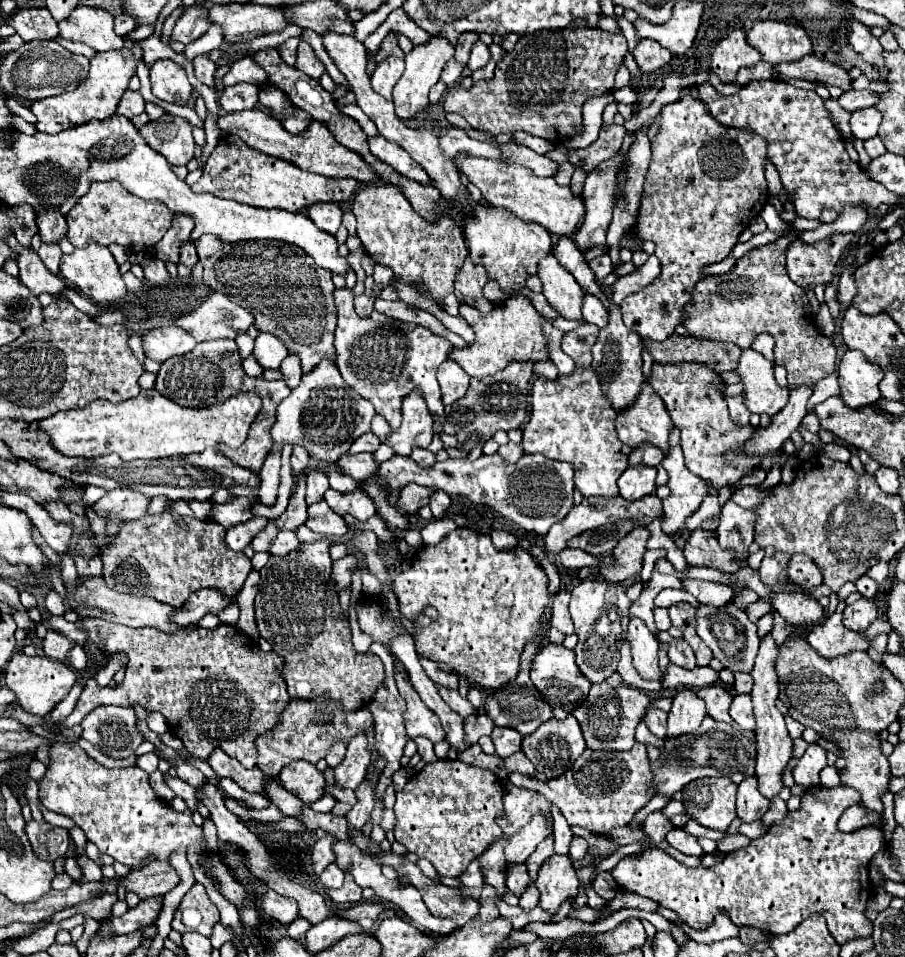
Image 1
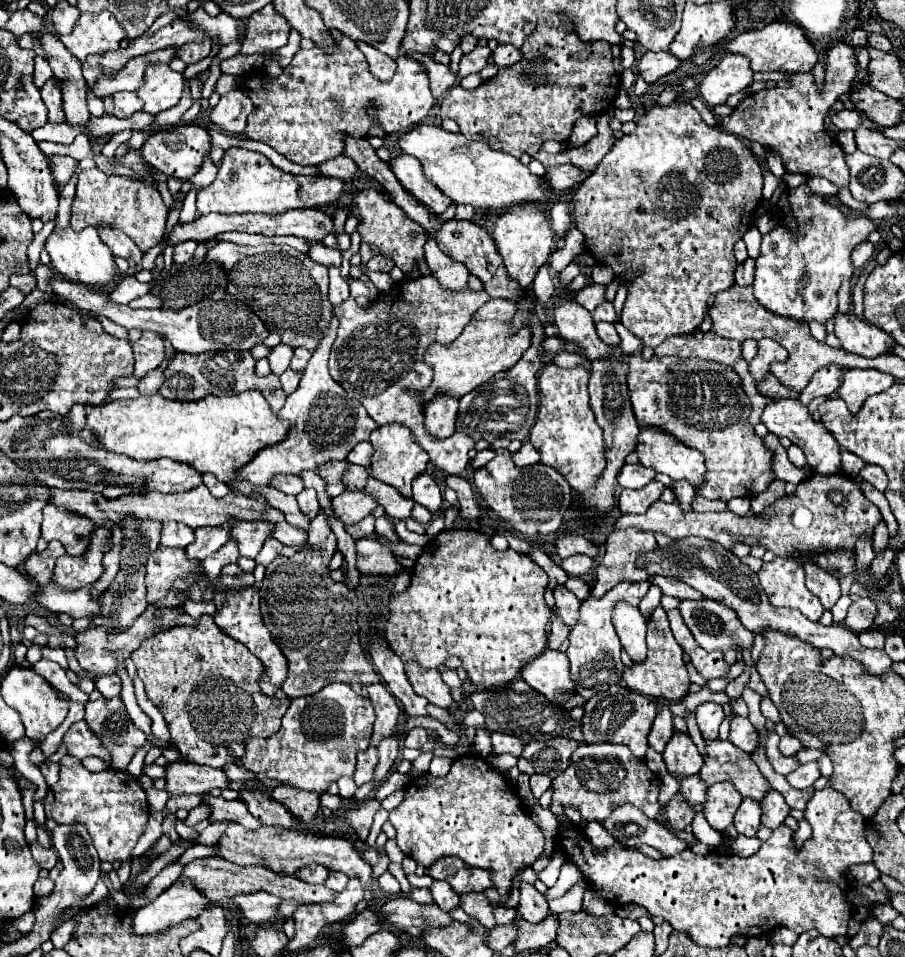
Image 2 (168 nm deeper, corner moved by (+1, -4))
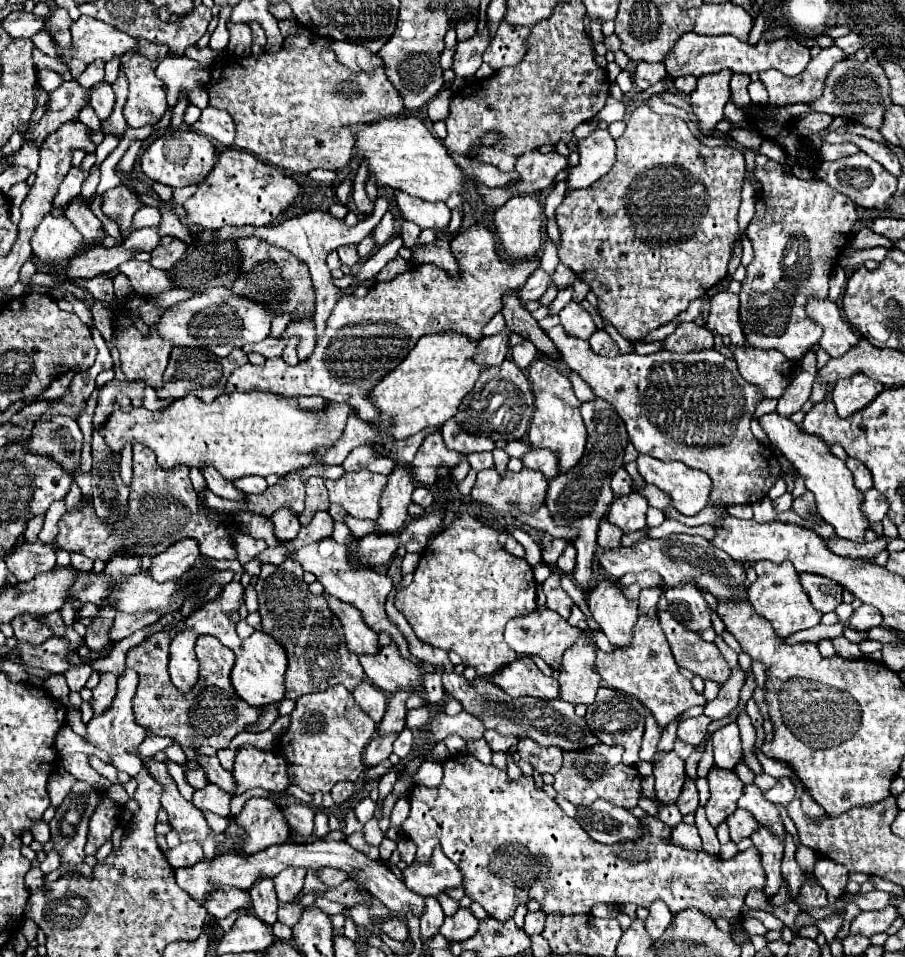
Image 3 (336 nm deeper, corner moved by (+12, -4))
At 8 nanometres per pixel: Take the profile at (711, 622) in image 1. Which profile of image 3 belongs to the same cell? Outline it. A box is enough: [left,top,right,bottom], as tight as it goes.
[665,584,713,634]

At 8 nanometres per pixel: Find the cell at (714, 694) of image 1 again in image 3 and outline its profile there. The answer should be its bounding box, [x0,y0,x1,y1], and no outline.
[677,714,711,746]

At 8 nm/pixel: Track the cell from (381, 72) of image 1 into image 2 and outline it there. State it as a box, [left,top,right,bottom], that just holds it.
[356,42,396,80]

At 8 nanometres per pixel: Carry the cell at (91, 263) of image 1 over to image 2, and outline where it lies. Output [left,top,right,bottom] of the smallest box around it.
[46,226,116,288]

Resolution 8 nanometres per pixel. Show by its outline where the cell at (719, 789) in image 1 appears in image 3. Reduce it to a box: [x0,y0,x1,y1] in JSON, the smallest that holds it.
[705,770,743,826]

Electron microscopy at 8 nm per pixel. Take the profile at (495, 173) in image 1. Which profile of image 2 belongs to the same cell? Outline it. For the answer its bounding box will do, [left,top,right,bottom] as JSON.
[398,124,550,210]

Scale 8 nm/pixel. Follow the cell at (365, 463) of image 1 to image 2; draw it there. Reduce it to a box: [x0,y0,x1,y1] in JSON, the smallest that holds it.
[318,462,350,498]

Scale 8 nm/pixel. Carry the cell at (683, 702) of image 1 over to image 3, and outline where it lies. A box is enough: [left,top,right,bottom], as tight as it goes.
[653,752,685,804]

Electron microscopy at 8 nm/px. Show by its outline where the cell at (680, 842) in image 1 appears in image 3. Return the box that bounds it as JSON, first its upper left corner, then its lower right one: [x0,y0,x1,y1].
[575,800,643,844]

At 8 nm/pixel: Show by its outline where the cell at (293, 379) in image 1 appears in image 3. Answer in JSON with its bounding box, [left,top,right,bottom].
[283,338,299,366]

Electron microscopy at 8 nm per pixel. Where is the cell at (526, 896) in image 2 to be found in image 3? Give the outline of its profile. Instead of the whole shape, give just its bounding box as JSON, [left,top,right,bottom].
[523,912,545,936]

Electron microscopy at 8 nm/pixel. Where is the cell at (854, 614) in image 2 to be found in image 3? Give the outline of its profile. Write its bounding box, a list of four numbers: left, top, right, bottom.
[849,606,883,632]

